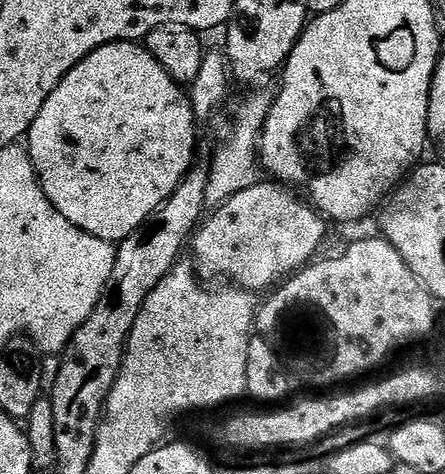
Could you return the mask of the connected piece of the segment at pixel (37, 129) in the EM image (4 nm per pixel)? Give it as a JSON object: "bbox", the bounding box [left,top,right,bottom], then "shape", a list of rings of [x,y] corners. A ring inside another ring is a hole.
{"bbox":[26,41,198,245],"shape":[[[136,41],[108,43],[105,47],[89,53],[78,65],[74,65],[74,69],[70,69],[70,73],[66,73],[66,77],[56,86],[54,93],[46,97],[46,105],[42,105],[42,113],[34,117],[34,125],[27,133],[26,146],[28,158],[34,165],[36,176],[40,178],[42,189],[46,197],[50,197],[54,209],[58,209],[58,213],[62,213],[66,221],[78,225],[78,229],[102,241],[118,245],[126,237],[130,237],[130,233],[139,229],[172,196],[174,189],[178,189],[178,185],[186,177],[186,173],[192,170],[194,166],[192,158],[196,155],[196,127],[198,127],[198,120],[189,92],[181,84],[176,83],[174,77],[170,77],[170,73],[162,69],[162,65],[158,65],[154,57],[150,57],[150,53],[144,46]]]}

